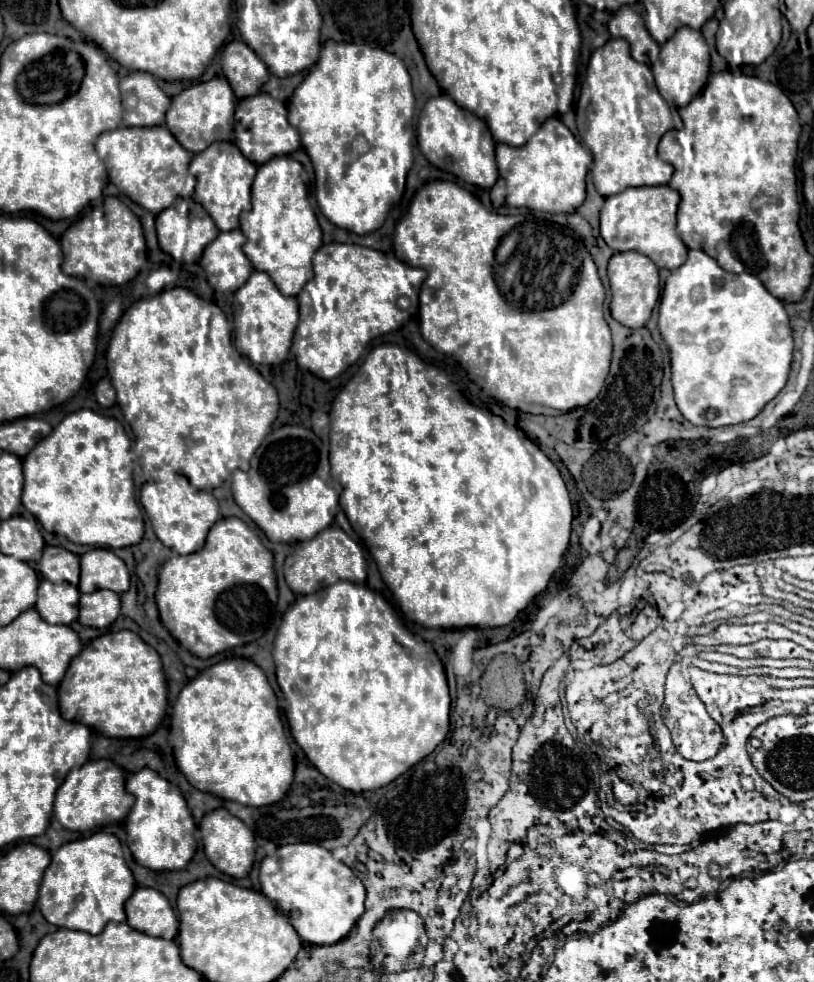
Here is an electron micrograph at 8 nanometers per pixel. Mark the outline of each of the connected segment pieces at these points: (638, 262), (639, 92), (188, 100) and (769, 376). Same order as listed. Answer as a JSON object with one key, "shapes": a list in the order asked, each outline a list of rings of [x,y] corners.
{"shapes":[[[[636,251],[614,253],[608,263],[608,277],[610,277],[610,289],[612,289],[612,303],[610,303],[612,317],[630,329],[644,327],[660,297],[658,267],[646,255]]],[[[610,39],[604,47],[596,49],[588,63],[588,75],[580,91],[580,99],[576,105],[576,123],[578,133],[582,137],[582,143],[592,151],[592,181],[596,191],[602,197],[616,195],[628,187],[640,187],[640,185],[666,185],[674,173],[674,167],[658,159],[656,147],[660,137],[669,130],[680,130],[683,123],[675,123],[678,119],[672,119],[671,109],[664,99],[658,95],[652,73],[648,67],[636,63],[628,51],[628,43],[624,39]]],[[[224,77],[198,81],[172,97],[172,107],[168,109],[166,115],[166,127],[172,131],[172,135],[178,139],[178,143],[184,149],[192,153],[200,153],[204,151],[204,147],[208,147],[214,141],[232,139],[234,107],[236,107],[236,97],[230,83]]],[[[688,251],[684,265],[666,279],[660,301],[660,331],[670,349],[674,399],[682,415],[694,425],[722,427],[756,417],[786,385],[792,363],[792,329],[786,309],[756,275],[728,273],[704,251]]]]}

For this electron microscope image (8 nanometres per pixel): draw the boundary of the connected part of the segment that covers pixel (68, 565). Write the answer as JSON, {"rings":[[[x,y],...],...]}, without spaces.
{"rings":[[[46,547],[44,555],[38,563],[40,573],[44,579],[54,583],[72,583],[78,585],[80,579],[80,567],[78,567],[78,555],[62,549],[62,547]]]}

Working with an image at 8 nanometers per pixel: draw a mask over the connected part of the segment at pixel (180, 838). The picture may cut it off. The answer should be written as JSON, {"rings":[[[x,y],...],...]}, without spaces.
{"rings":[[[142,769],[128,777],[126,781],[128,793],[134,795],[134,807],[126,817],[126,833],[128,833],[128,847],[134,859],[154,871],[172,871],[182,869],[194,855],[196,841],[190,839],[196,823],[194,817],[180,793],[178,787],[162,779],[152,769]]]}

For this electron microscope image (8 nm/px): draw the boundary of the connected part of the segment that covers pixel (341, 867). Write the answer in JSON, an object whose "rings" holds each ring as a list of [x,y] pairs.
{"rings":[[[294,843],[294,845],[282,845],[276,849],[274,855],[268,855],[262,859],[260,865],[260,885],[262,893],[276,901],[276,905],[282,911],[298,911],[298,921],[292,921],[294,929],[302,937],[302,941],[312,945],[332,945],[338,943],[342,937],[350,933],[350,929],[356,925],[358,917],[364,913],[364,885],[354,875],[350,867],[346,867],[342,861],[336,861],[328,849],[316,845],[316,843]]]}

